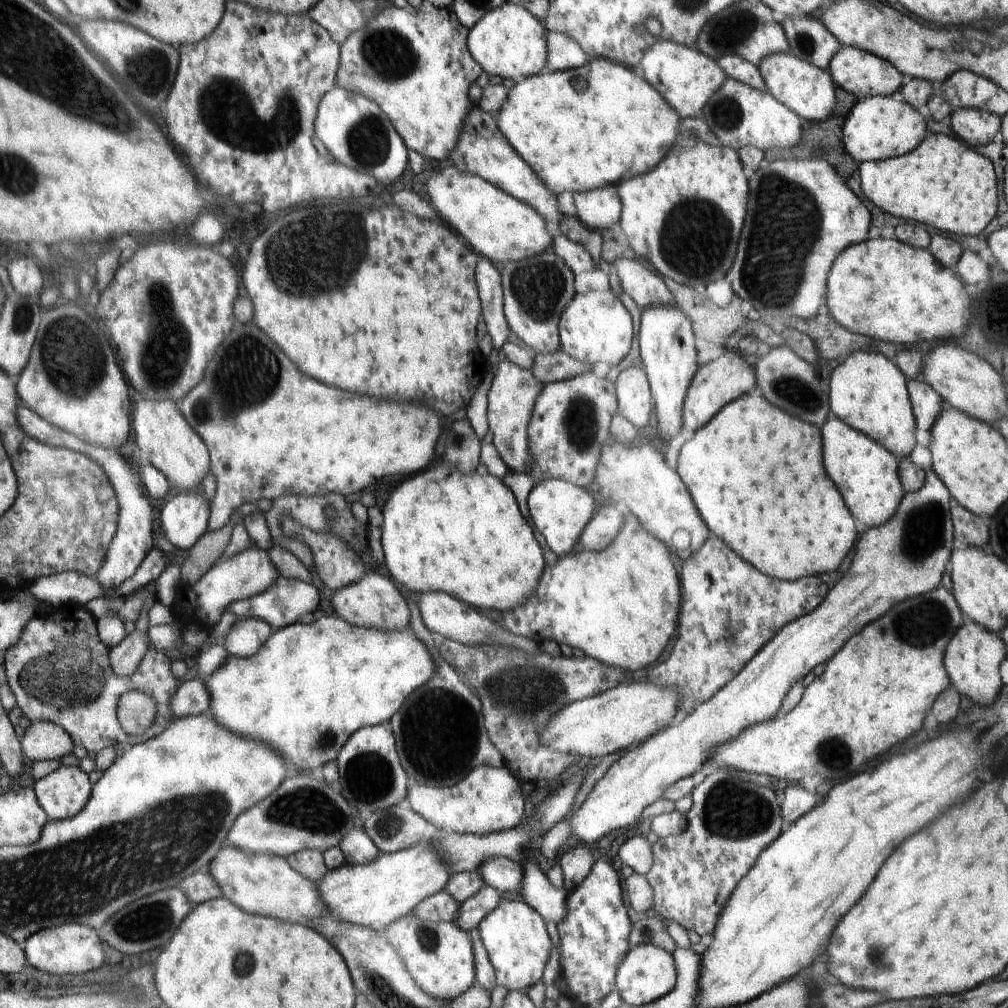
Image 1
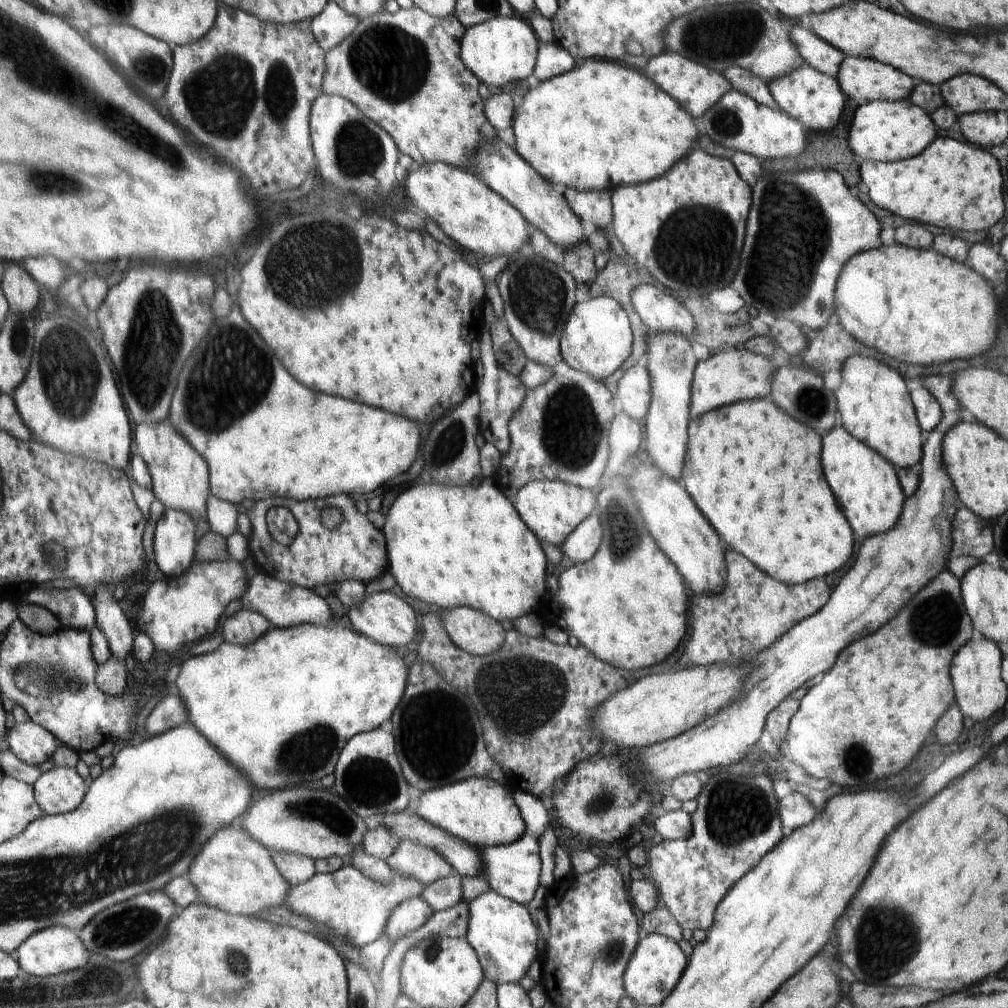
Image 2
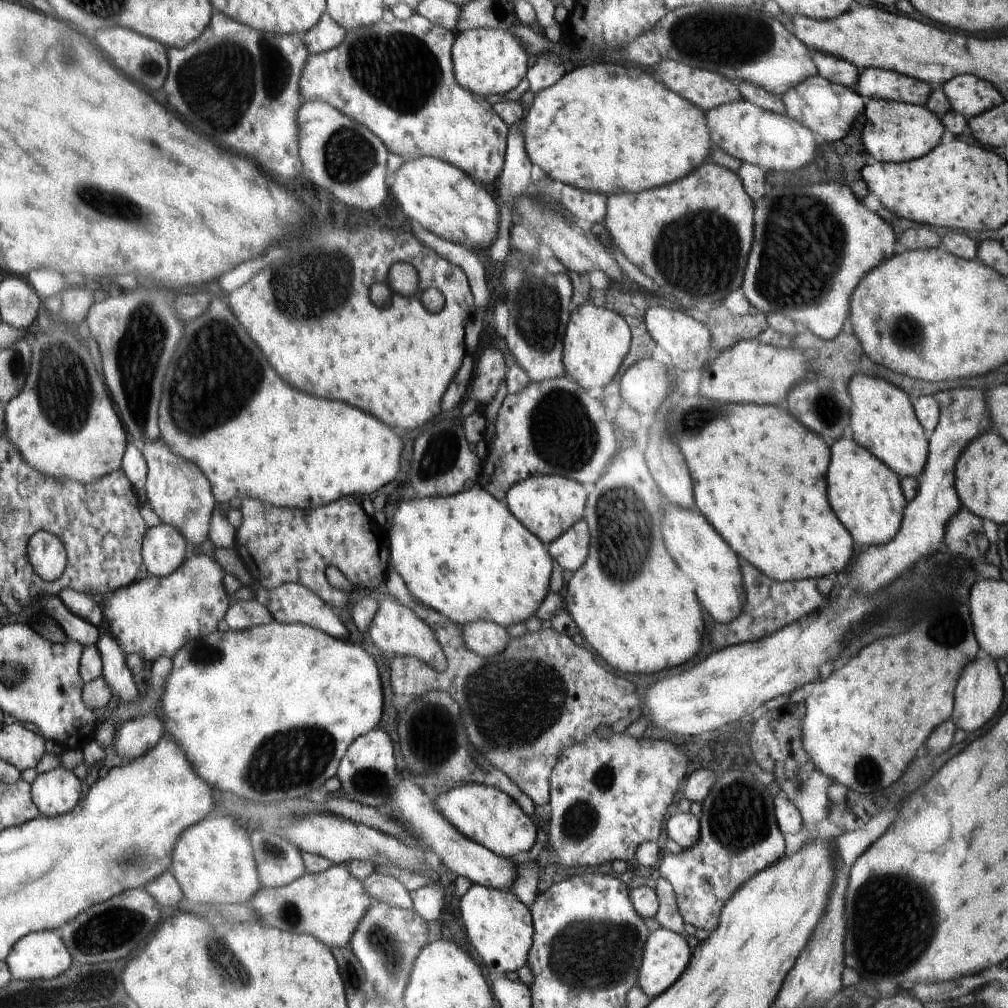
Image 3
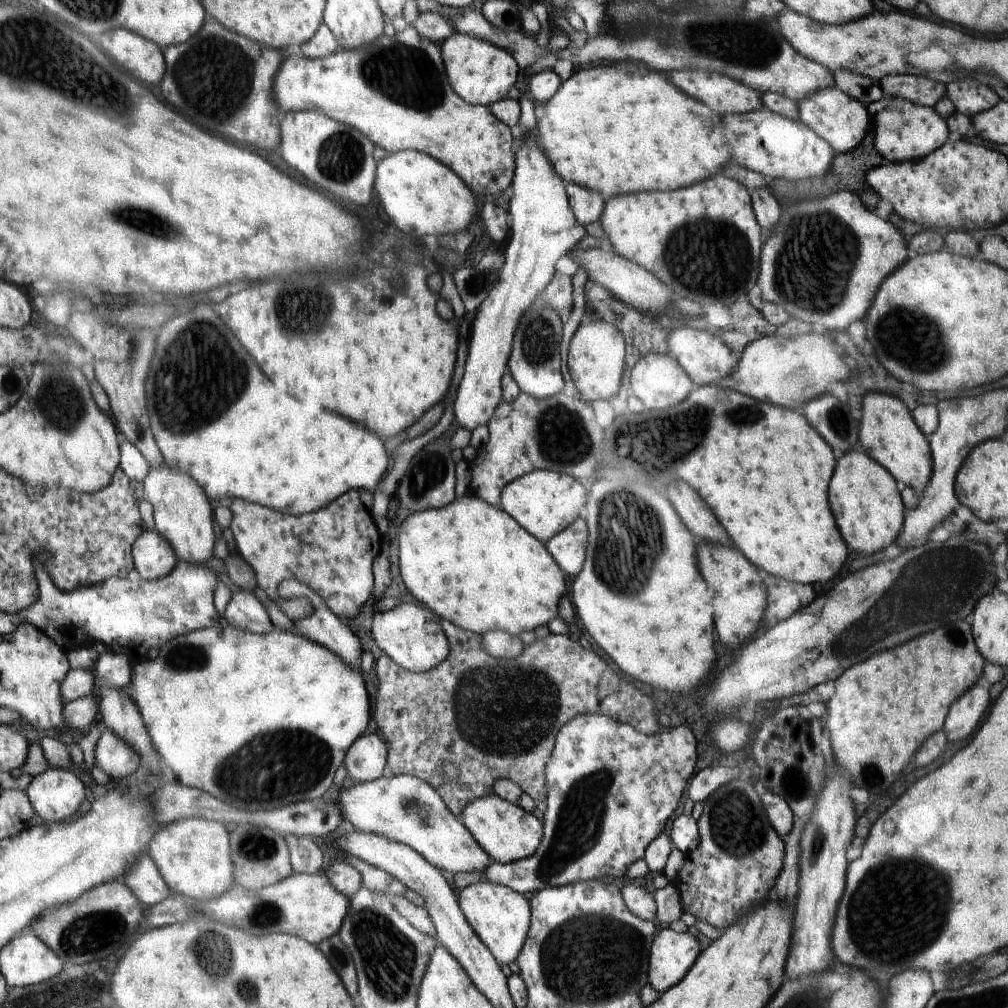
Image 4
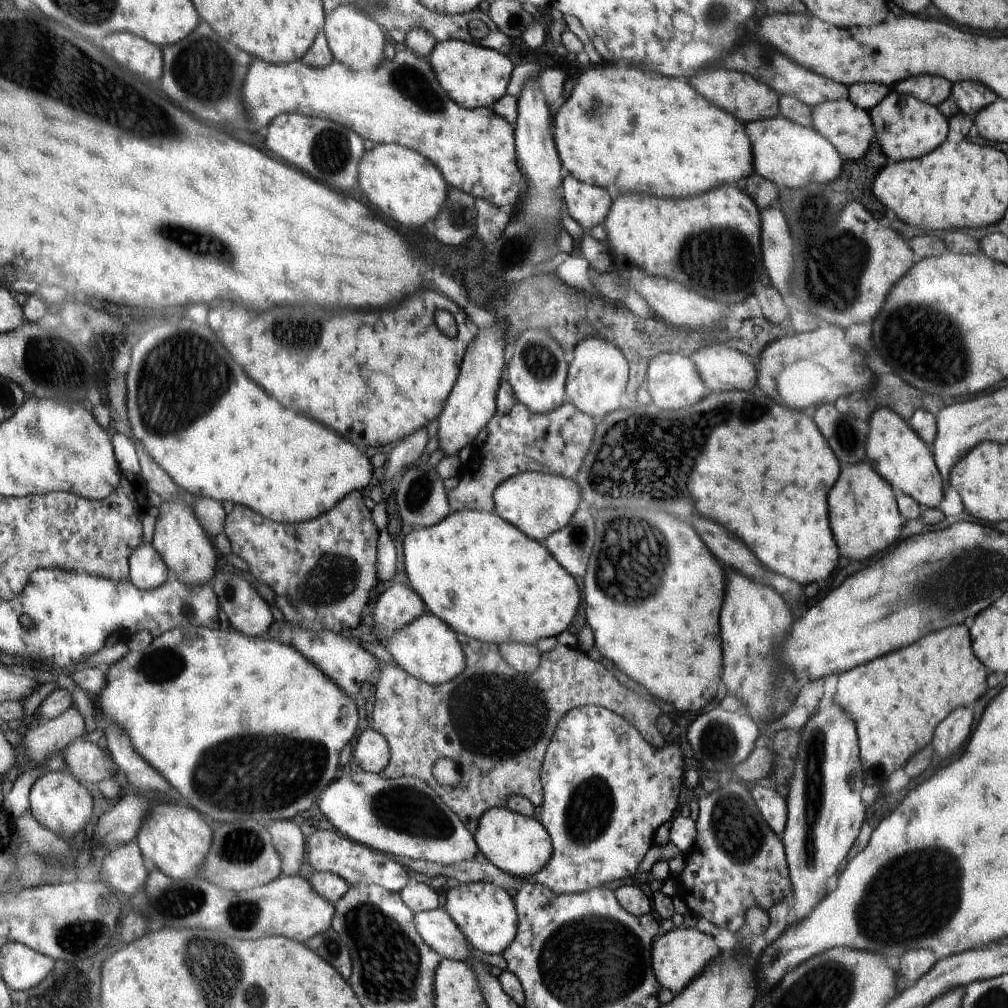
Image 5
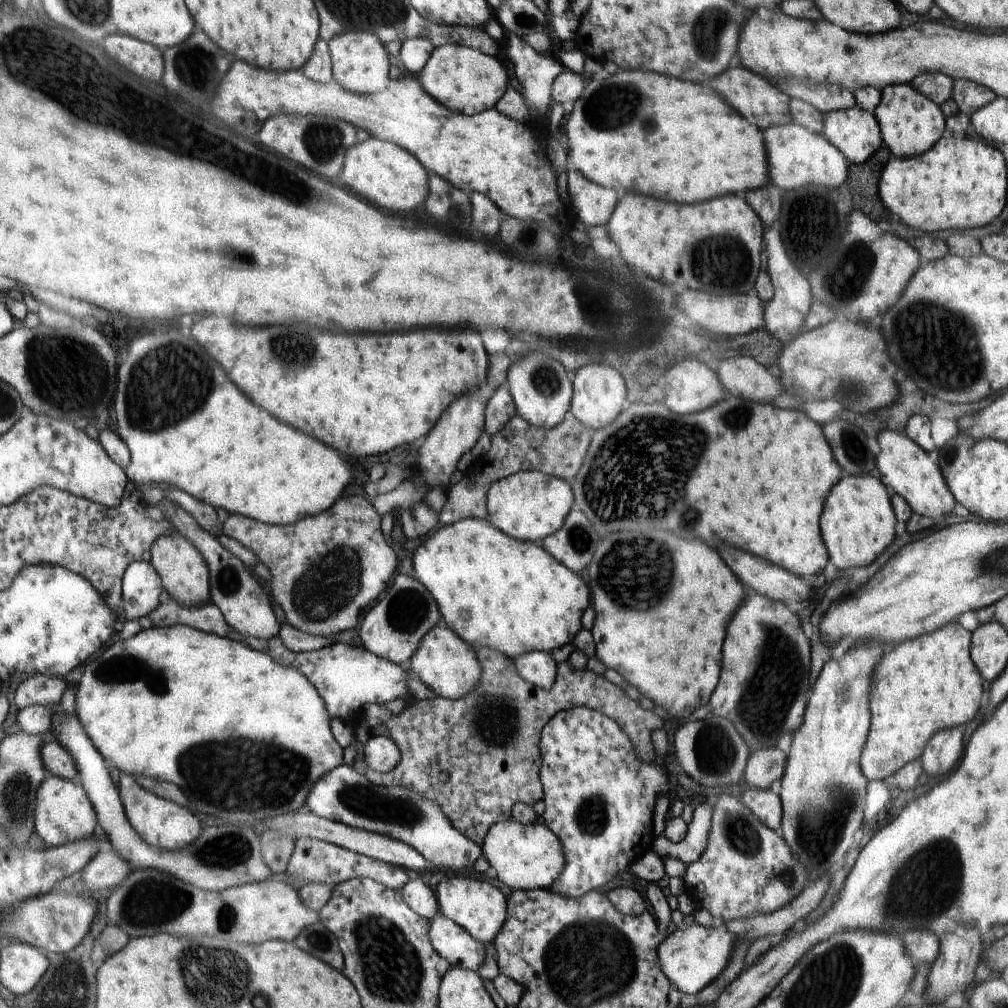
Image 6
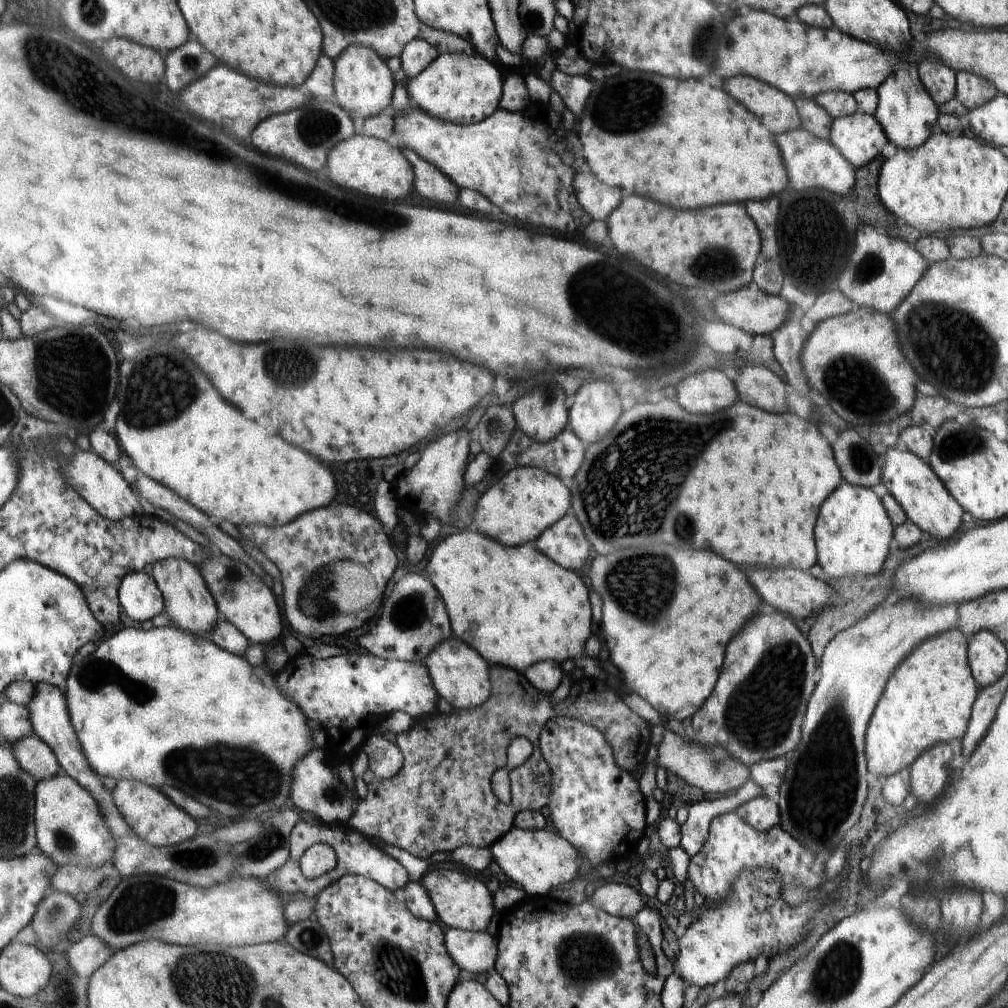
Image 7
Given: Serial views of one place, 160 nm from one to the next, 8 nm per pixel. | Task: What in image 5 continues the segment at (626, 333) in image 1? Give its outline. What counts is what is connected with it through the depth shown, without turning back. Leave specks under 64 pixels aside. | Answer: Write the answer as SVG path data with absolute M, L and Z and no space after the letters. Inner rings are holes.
M596 338L582 339L574 348L573 355L574 359L567 372L565 391L580 412L596 418L627 404L625 390L629 379L629 366L616 346Z

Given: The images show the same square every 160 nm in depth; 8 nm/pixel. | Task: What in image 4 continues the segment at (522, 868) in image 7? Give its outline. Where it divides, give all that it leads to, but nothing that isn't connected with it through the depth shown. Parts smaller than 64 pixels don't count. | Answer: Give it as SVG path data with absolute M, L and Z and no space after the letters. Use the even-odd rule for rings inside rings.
M495 792L473 800L463 810L460 821L490 856L491 861L516 862L535 854L543 837L543 824L533 813L500 798Z

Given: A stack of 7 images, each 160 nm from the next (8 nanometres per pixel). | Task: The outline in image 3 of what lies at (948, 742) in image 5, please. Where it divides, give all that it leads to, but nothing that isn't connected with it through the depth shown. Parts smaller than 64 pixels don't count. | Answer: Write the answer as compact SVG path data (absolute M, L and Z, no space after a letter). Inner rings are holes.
M992 656L985 659L974 658L964 666L955 689L954 714L952 722L964 732L980 730L996 712L1004 697L1004 680Z

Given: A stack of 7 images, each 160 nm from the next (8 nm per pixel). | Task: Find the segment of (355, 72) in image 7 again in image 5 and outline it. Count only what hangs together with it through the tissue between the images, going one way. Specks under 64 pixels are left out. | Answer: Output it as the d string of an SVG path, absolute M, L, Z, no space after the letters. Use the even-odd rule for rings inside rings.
M340 4L336 6L336 9L330 10L323 34L327 36L327 42L331 46L335 61L346 64L352 70L360 70L360 72L368 68L374 70L380 62L384 61L386 38L375 20L359 7Z

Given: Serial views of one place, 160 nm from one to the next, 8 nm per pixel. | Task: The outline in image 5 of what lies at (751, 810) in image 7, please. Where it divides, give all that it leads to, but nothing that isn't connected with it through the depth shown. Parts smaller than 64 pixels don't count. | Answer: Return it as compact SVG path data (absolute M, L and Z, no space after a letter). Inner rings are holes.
M756 785L751 792L764 821L776 837L782 838L786 820L788 820L788 806L785 797L772 788L764 788L760 785Z

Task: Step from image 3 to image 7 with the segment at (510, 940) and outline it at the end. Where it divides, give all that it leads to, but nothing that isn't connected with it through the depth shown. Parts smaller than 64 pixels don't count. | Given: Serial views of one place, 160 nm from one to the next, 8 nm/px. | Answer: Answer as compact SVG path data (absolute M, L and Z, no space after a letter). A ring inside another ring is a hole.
M437 868L426 873L421 879L421 883L430 895L430 900L434 905L438 920L444 922L448 928L460 929L463 931L485 931L488 926L490 916L494 914L492 898L488 888L470 876L464 876L460 872Z

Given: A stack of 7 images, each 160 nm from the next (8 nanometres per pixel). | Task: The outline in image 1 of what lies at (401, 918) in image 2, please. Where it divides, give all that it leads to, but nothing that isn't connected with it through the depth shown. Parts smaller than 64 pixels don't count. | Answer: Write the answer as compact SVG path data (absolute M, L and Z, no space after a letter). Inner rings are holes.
M444 889L416 905L412 914L424 920L454 923L459 904Z

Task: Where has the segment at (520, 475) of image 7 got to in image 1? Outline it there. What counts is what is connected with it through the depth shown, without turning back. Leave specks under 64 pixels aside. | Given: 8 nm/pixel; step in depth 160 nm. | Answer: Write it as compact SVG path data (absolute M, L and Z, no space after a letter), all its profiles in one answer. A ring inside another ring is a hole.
M562 479L538 481L528 495L528 508L550 550L558 557L578 548L579 536L594 514L594 497L591 489L579 487Z

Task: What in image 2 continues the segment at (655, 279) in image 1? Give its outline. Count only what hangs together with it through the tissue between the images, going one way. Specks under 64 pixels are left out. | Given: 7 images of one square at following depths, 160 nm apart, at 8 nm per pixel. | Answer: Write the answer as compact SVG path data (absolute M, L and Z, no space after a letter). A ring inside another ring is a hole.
M640 284L632 290L631 302L634 311L640 316L644 324L649 327L650 333L654 332L674 332L674 334L684 334L686 338L692 339L694 334L694 319L690 311L688 311L682 304L682 301L676 301L668 291L659 289L658 286L652 284Z

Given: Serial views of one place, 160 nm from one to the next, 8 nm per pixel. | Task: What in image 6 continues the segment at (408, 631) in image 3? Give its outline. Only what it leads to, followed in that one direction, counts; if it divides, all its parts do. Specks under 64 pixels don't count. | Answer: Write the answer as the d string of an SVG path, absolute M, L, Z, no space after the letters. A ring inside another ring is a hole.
M444 623L436 625L424 635L421 644L412 655L408 669L438 697L452 700L467 697L483 678L482 667L474 647Z

